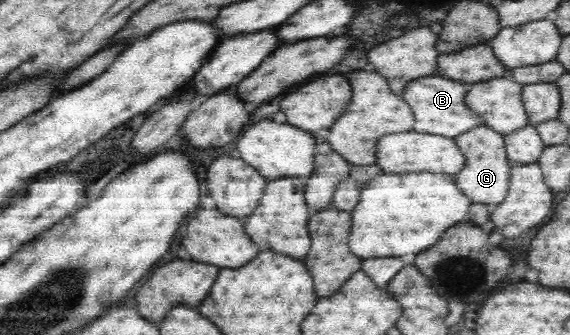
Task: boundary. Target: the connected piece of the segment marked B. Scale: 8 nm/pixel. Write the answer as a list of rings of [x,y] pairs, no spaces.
[[[435,74],[419,77],[417,81],[409,81],[403,89],[402,97],[413,110],[414,129],[419,133],[455,138],[469,129],[481,126],[481,116],[465,104],[465,95],[469,87],[470,84],[441,75],[435,77]]]

